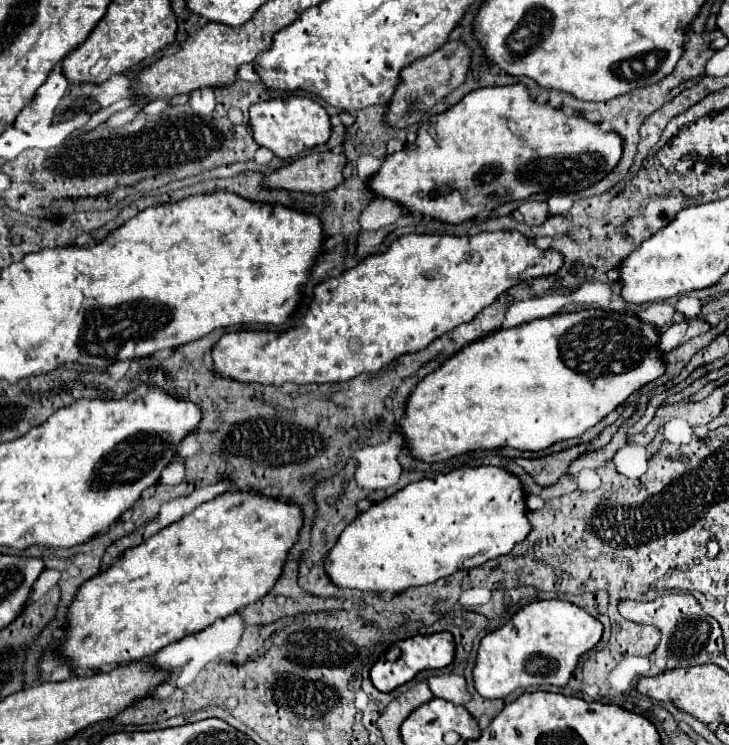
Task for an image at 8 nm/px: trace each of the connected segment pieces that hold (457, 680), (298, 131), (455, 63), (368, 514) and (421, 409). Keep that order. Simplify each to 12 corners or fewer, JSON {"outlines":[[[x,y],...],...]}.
{"outlines":[[[457,674],[431,676],[437,698],[465,706],[471,700],[467,682]],[[303,96],[249,108],[255,142],[295,158],[331,136],[327,110]],[[451,40],[403,68],[387,122],[407,128],[465,82],[473,52]],[[497,466],[413,482],[327,554],[341,588],[403,592],[531,532]],[[625,310],[537,318],[425,376],[411,456],[531,452],[667,372]]]}

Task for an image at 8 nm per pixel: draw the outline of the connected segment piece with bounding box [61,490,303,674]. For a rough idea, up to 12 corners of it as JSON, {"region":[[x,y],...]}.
{"region":[[225,492],[81,586],[75,672],[263,598],[303,510]]}

